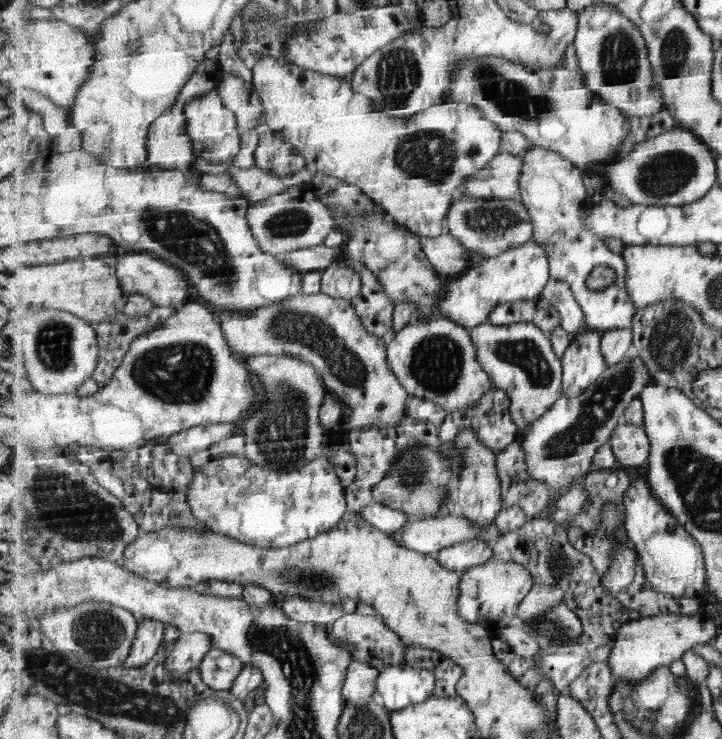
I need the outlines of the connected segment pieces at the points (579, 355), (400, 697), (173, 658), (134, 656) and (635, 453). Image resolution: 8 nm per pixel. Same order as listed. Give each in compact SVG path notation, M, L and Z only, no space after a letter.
M587 330L574 335L571 346L560 359L563 361L565 397L582 396L607 370L607 361L601 351L601 332Z
M407 664L386 667L377 677L377 690L389 714L425 702L434 696L436 676L432 670Z
M203 632L185 634L173 643L173 650L166 661L166 668L175 675L175 679L185 677L199 669L205 656L215 647L212 637Z
M144 619L133 642L130 658L123 662L123 667L136 672L145 667L160 651L165 639L166 625L157 620Z
M621 421L615 427L609 443L622 465L641 466L649 460L652 444L644 425Z

